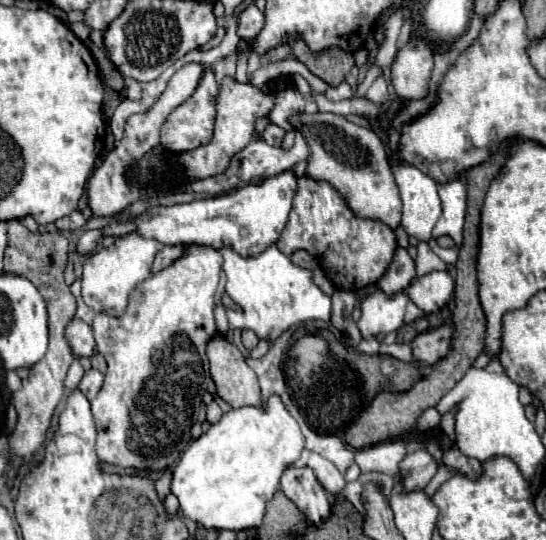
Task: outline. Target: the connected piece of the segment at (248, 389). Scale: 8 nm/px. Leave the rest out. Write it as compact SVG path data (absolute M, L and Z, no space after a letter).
M216 332L208 342L206 356L210 360L210 376L216 382L216 392L224 402L232 408L246 404L262 406L256 374L230 340Z

